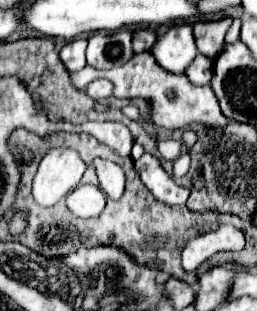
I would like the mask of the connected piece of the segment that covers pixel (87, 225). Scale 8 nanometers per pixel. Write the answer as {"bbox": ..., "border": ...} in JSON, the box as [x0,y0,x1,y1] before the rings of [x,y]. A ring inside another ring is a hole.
{"bbox":[17,133,223,285],"border":[[[75,133],[73,147],[81,155],[81,159],[87,161],[89,173],[91,173],[91,183],[95,183],[95,185],[97,185],[97,177],[91,167],[91,161],[95,157],[103,157],[103,159],[111,159],[111,161],[119,163],[127,175],[125,195],[119,201],[107,199],[107,207],[99,217],[79,219],[79,217],[71,215],[71,211],[67,209],[63,199],[53,207],[37,205],[31,195],[31,179],[29,179],[29,183],[27,183],[27,179],[23,179],[21,187],[19,187],[19,203],[17,205],[27,213],[27,227],[21,233],[21,243],[35,249],[37,253],[43,253],[49,257],[69,253],[81,245],[87,245],[87,247],[91,247],[91,245],[119,245],[135,261],[143,263],[143,265],[159,265],[171,277],[177,277],[181,281],[195,285],[197,273],[187,273],[181,267],[181,251],[185,249],[185,243],[191,239],[191,235],[197,237],[199,233],[205,233],[207,229],[215,231],[223,223],[223,215],[219,215],[219,213],[199,215],[199,213],[191,213],[187,207],[169,207],[169,205],[163,205],[161,201],[155,201],[151,197],[151,193],[147,193],[147,187],[143,187],[143,183],[137,179],[139,175],[133,171],[133,161],[113,155],[111,149],[107,149],[107,145],[99,143],[95,137],[91,137],[87,133]]]}

